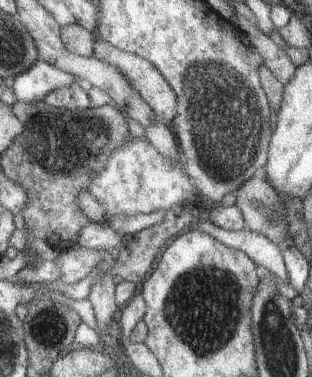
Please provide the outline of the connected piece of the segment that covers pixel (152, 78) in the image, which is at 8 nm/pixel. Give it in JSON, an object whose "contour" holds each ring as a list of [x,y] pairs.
{"contour":[[[102,40],[94,44],[93,57],[119,67],[157,119],[166,124],[174,121],[177,116],[177,95],[165,77],[149,61],[133,53],[115,49]]]}

